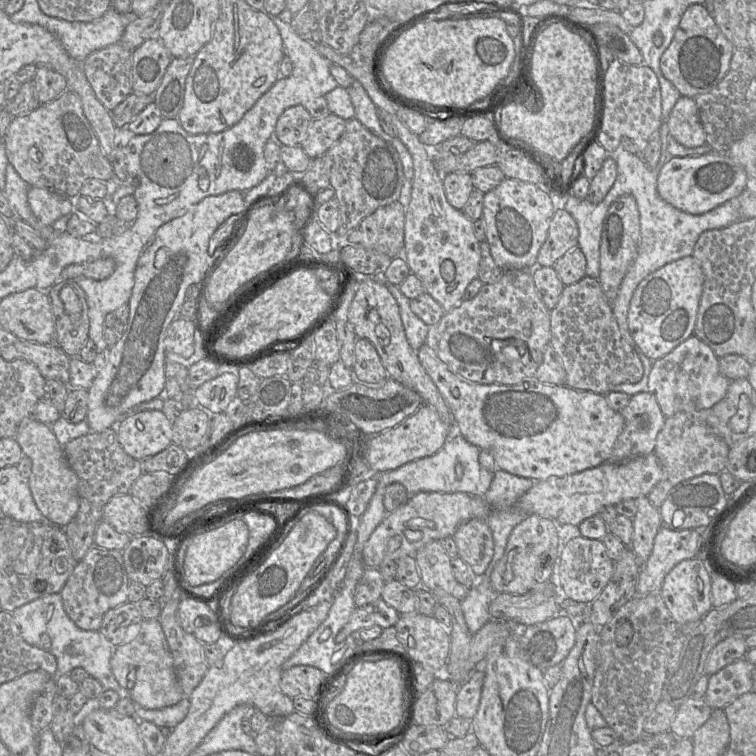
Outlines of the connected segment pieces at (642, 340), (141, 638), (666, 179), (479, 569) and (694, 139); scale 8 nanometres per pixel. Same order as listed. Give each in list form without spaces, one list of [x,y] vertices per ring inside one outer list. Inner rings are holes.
[[[691,255],[666,264],[639,283],[630,301],[628,326],[646,357],[662,358],[694,334],[703,282],[703,271]]]
[[[143,619],[135,639],[115,647],[110,665],[125,695],[143,708],[162,709],[175,705],[184,698],[174,670],[173,657],[159,619]]]
[[[710,152],[700,156],[672,157],[657,177],[657,192],[673,207],[692,215],[708,212],[738,196],[746,187],[748,175],[726,153]]]
[[[471,519],[456,530],[453,538],[458,556],[468,565],[471,573],[481,577],[487,570],[494,553],[492,532],[486,519]]]
[[[687,96],[678,98],[666,123],[669,134],[679,144],[688,148],[706,144],[705,133],[693,98]]]

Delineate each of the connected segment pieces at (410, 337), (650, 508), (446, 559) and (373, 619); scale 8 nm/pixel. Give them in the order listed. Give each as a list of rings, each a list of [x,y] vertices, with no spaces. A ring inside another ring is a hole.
[[[374,274],[369,276],[361,276],[361,277],[371,277],[378,282],[384,284],[387,289],[391,292],[391,294],[396,299],[399,309],[400,309],[400,316],[402,319],[403,327],[405,330],[405,334],[410,346],[415,350],[418,351],[424,344],[426,344],[426,338],[430,327],[426,325],[412,310],[410,307],[410,299],[407,298],[400,290],[399,286],[392,284],[384,274]]]
[[[647,496],[634,500],[637,512],[632,518],[633,535],[629,548],[634,553],[639,565],[643,565],[648,559],[654,538],[662,526],[659,509],[654,507]]]
[[[435,540],[415,554],[421,583],[430,591],[442,589],[462,601],[468,589],[459,583],[452,571],[451,558],[446,553],[441,541]]]
[[[379,598],[365,606],[356,607],[349,621],[336,634],[335,641],[336,643],[341,643],[352,632],[358,632],[367,627],[380,626],[385,629],[395,626],[399,616],[400,614],[397,610],[388,605],[382,598]]]

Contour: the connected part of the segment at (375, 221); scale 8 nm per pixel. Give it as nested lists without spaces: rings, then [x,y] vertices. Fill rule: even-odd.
[[[399,201],[378,208],[352,230],[347,240],[391,258],[404,250],[405,208]]]

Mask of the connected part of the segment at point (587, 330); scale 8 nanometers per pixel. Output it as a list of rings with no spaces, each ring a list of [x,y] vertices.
[[[589,276],[564,287],[557,305],[550,312],[550,344],[560,356],[566,371],[565,385],[580,391],[606,396],[609,406],[621,411],[631,396],[612,391],[619,384],[635,384],[643,375],[642,363],[623,338],[611,302],[598,279]]]

